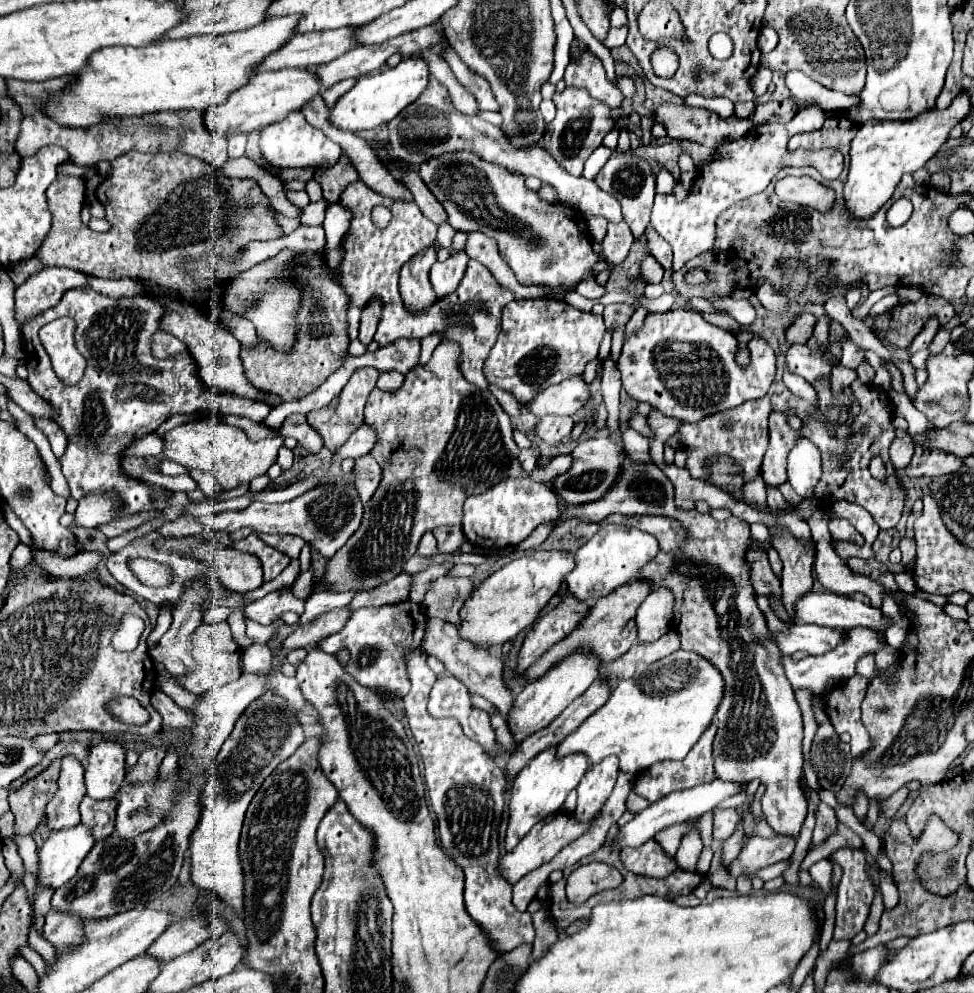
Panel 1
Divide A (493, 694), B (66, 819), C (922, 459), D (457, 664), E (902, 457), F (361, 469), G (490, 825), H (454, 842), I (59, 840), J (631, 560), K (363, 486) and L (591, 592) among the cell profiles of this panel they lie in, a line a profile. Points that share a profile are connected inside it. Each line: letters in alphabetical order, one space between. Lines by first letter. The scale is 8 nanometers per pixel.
A D
B
C
E
F K
G H
I
J L

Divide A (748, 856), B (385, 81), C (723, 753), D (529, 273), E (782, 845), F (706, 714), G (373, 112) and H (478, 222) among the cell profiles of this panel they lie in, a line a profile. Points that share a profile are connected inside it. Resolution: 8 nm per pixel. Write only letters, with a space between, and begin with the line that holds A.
A E
B G
C
D H
F

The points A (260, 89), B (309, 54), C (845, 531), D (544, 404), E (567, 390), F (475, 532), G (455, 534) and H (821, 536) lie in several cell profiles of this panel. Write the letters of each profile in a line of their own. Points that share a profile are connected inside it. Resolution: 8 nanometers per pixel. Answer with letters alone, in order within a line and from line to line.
A
B
C
D E
F
G
H

